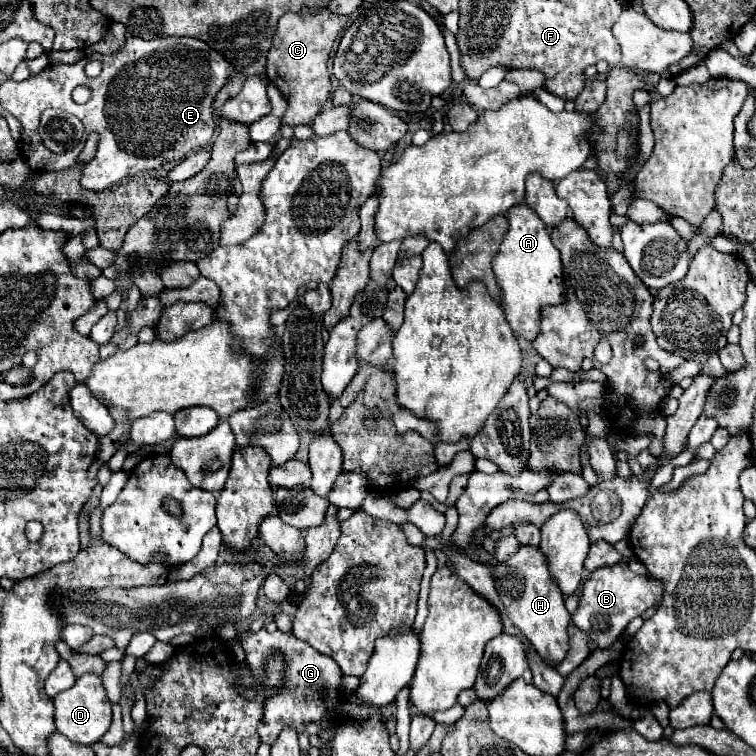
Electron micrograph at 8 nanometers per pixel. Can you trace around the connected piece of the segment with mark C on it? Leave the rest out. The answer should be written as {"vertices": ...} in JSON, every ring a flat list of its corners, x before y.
{"vertices":[[302,7,300,13,284,13,278,21,278,29,268,51,266,77,282,91,288,101,288,111,282,117,282,123,288,125,310,125,320,113,322,105,330,97,330,73,328,73,328,55,332,51,334,39,342,27,346,27,344,15,334,15,328,9,308,9]]}

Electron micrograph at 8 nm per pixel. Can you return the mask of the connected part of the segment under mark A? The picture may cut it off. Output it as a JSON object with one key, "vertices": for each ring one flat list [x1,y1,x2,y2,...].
{"vertices":[[526,203,514,205,506,213,506,217,508,217,508,231,500,243,498,253,492,259,492,267,496,273,496,281,502,289,506,319,512,331,532,341,538,335,540,309,546,305,558,305,566,297,562,287,560,253,554,247,542,219]]}

